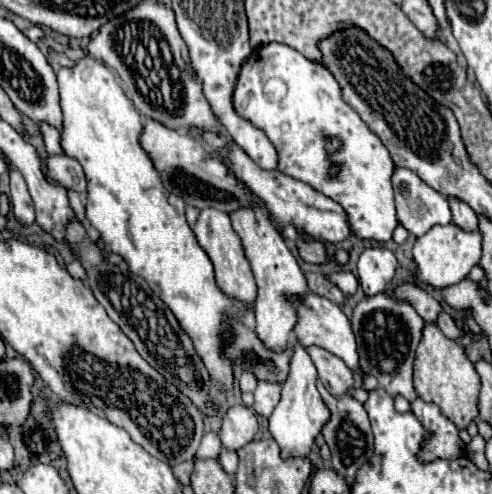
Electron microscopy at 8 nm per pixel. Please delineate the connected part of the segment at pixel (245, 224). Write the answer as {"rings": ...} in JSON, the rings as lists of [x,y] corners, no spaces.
{"rings":[[[260,207],[254,209],[240,209],[230,215],[234,231],[240,235],[246,259],[252,265],[252,273],[256,277],[258,285],[258,297],[254,303],[254,315],[256,315],[256,335],[264,343],[266,349],[272,349],[274,353],[282,353],[288,347],[292,329],[296,327],[296,301],[300,297],[308,295],[308,283],[306,277],[292,255],[292,251],[286,247],[282,235],[274,227],[274,223],[268,219],[268,213]]]}

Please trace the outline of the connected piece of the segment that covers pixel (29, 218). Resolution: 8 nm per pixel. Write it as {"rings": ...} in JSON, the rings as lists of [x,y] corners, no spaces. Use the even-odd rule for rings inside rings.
{"rings":[[[10,169],[10,203],[12,203],[12,213],[20,225],[34,223],[32,197],[28,193],[28,185],[24,177],[16,169]]]}

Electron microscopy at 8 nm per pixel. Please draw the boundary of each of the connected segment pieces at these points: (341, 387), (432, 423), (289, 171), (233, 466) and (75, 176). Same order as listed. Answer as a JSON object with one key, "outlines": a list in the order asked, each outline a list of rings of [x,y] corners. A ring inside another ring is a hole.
{"outlines":[[[[308,347],[308,353],[318,369],[318,375],[324,387],[334,397],[348,395],[348,391],[354,387],[354,377],[352,377],[352,371],[344,365],[344,361],[340,361],[336,355],[320,347]]],[[[416,399],[412,403],[412,413],[426,429],[424,445],[418,453],[420,461],[432,463],[436,459],[456,459],[462,457],[462,439],[459,430],[452,421],[448,421],[440,409],[434,403],[424,403],[422,399]]],[[[282,43],[262,45],[250,55],[240,71],[234,89],[234,109],[240,117],[266,133],[278,151],[280,173],[316,189],[318,179],[328,177],[328,167],[332,169],[330,163],[342,165],[342,169],[334,173],[336,189],[350,191],[350,185],[360,185],[360,219],[348,219],[352,233],[358,239],[378,243],[392,241],[394,229],[398,227],[392,189],[392,157],[384,143],[364,125],[360,115],[342,99],[340,85],[324,65],[308,61],[302,53]],[[330,137],[340,141],[336,153],[328,153],[326,149]]],[[[222,449],[222,455],[220,455],[218,461],[222,463],[222,467],[224,467],[224,471],[226,471],[228,475],[234,475],[234,473],[236,473],[236,469],[238,469],[238,455],[236,455],[234,451]]],[[[48,155],[46,163],[46,177],[62,185],[64,189],[72,189],[76,193],[86,191],[86,177],[80,163],[68,155]]]]}

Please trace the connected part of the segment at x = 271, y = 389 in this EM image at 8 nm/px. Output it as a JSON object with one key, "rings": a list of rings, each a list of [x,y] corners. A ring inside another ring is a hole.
{"rings":[[[260,381],[254,391],[254,409],[256,413],[270,417],[272,409],[280,401],[280,383],[276,381]]]}

